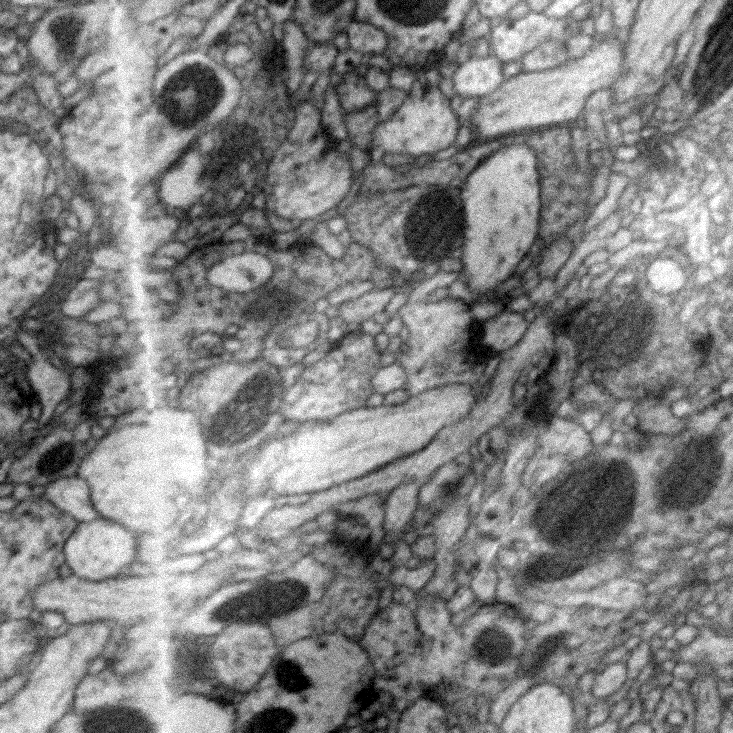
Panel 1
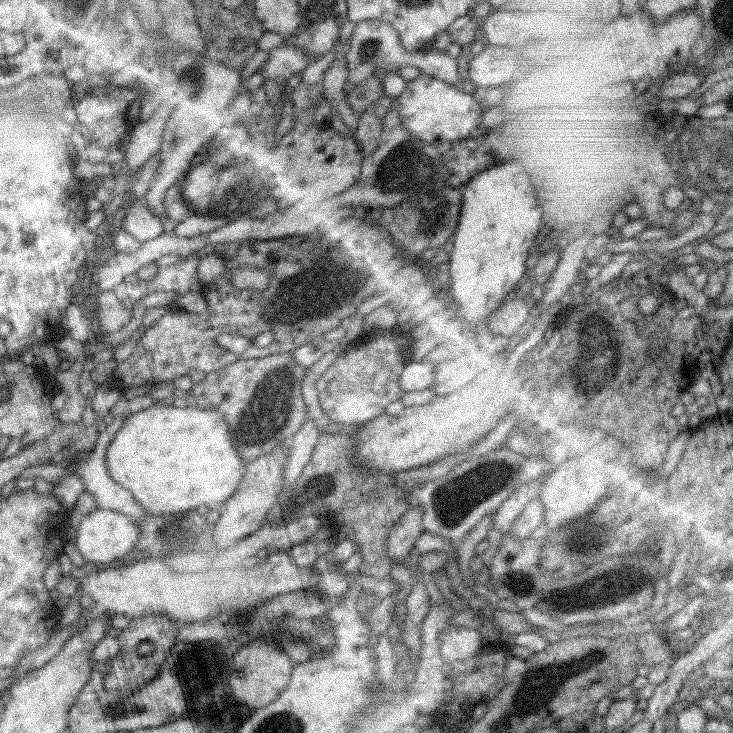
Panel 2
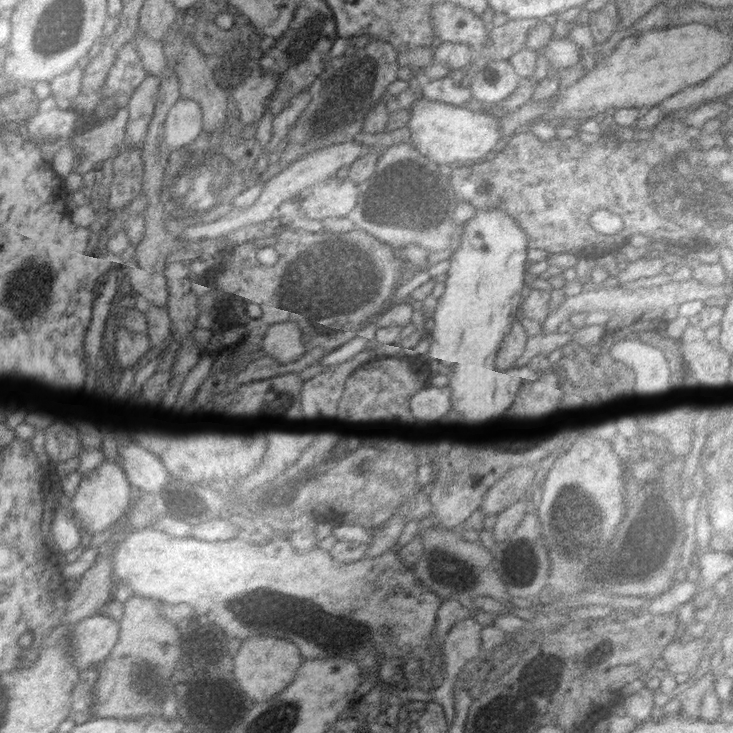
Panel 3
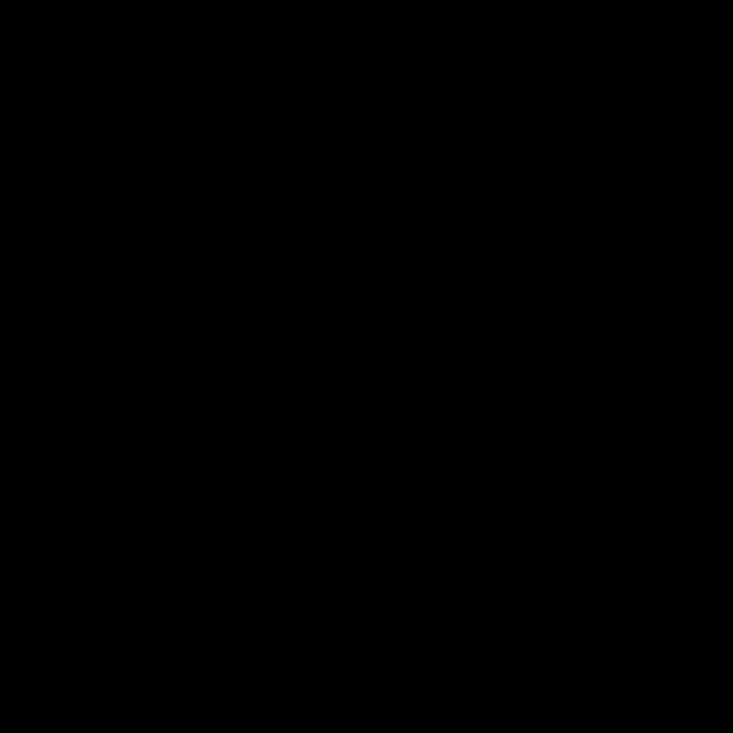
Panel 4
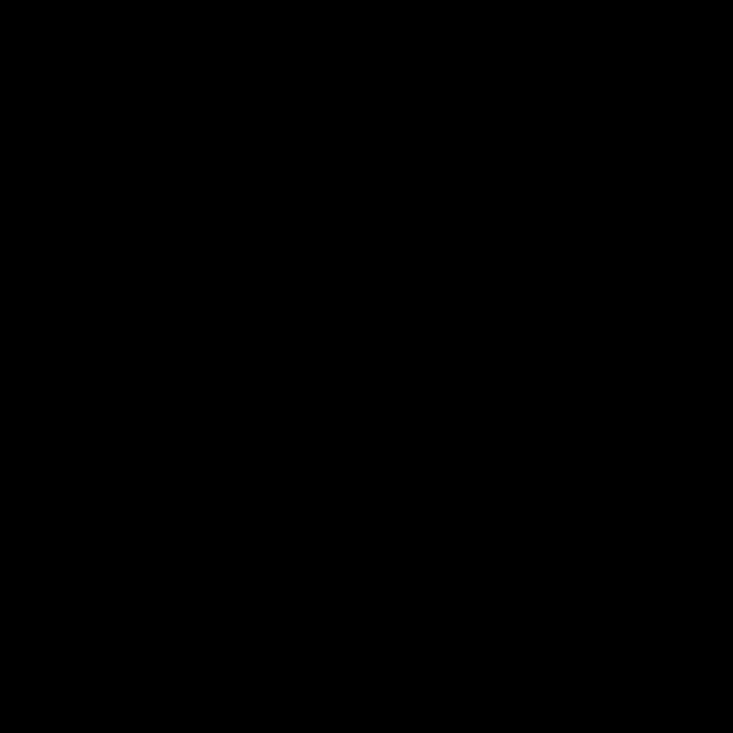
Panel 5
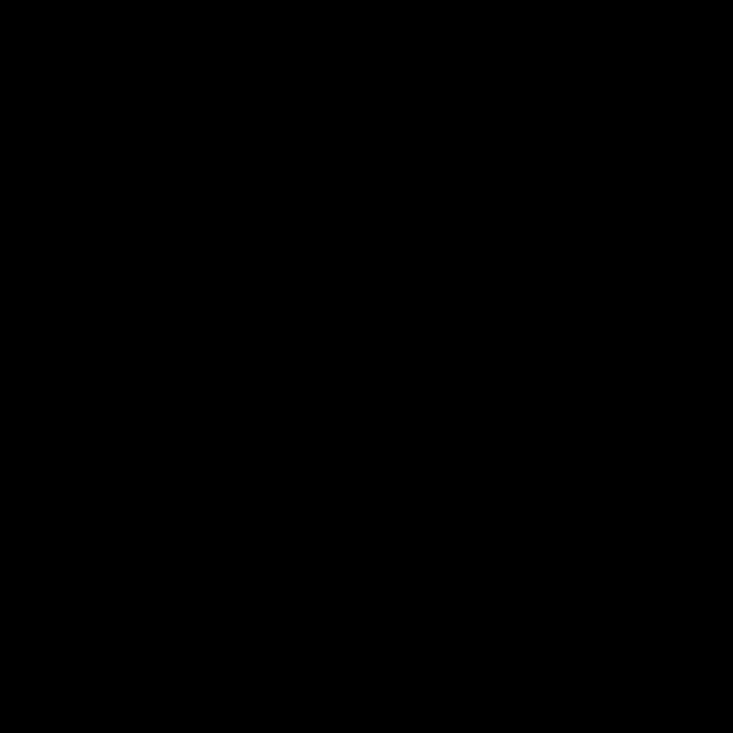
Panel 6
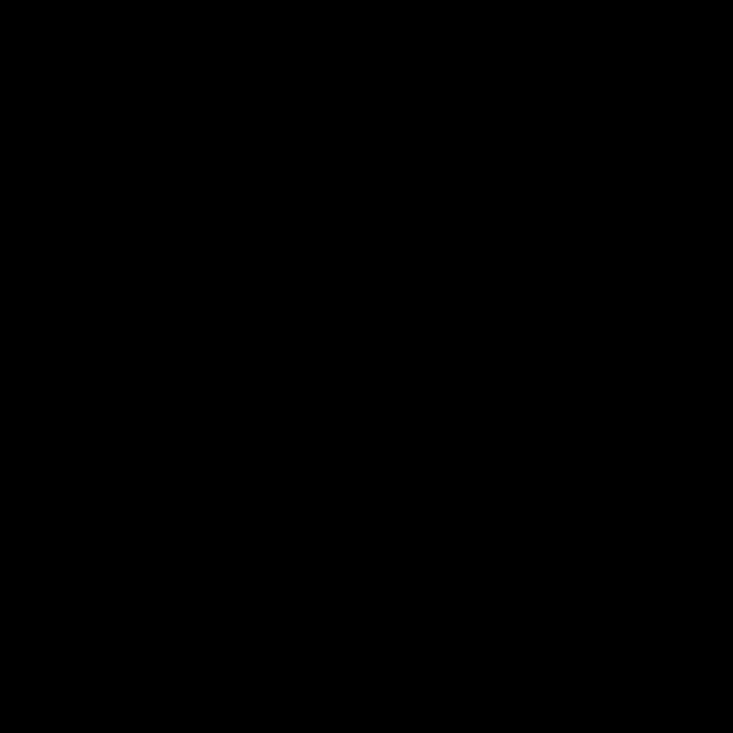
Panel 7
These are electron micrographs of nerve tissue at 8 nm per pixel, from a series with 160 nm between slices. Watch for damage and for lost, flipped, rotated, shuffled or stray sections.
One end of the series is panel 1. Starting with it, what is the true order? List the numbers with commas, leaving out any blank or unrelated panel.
1, 2, 3

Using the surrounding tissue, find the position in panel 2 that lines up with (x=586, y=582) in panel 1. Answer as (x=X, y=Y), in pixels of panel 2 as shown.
(x=586, y=617)

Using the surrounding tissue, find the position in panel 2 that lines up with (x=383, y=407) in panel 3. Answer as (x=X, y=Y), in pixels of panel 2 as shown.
(x=378, y=379)

